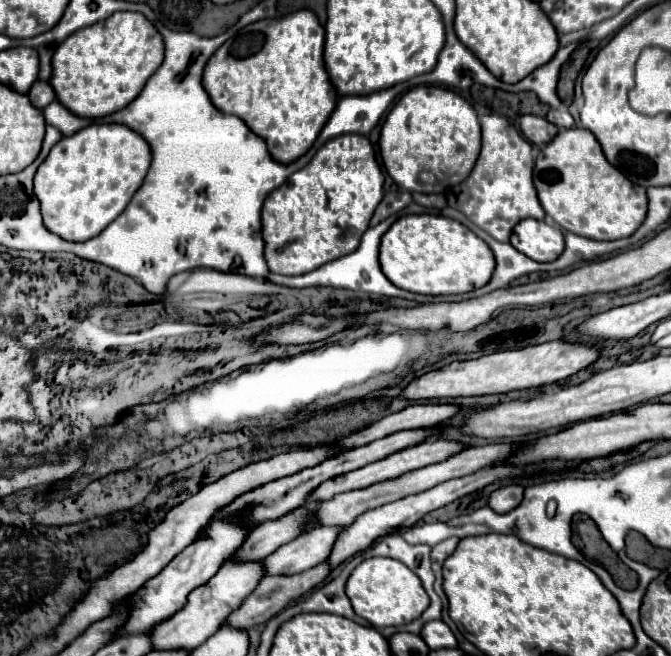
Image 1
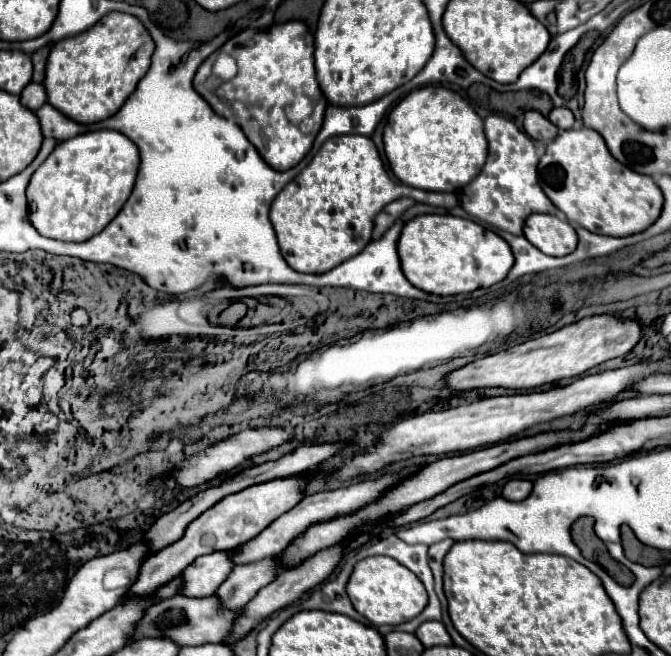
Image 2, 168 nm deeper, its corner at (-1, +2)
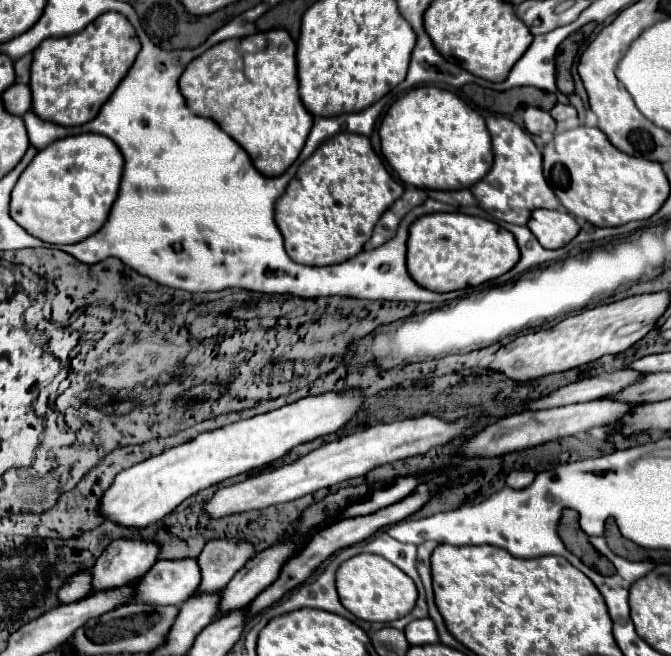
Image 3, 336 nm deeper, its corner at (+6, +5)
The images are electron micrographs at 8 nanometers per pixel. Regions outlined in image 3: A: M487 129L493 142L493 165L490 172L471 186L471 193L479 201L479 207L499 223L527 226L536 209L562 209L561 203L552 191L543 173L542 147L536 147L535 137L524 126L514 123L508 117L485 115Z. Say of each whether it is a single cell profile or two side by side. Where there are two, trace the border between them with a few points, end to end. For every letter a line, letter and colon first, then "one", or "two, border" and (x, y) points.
A: one

